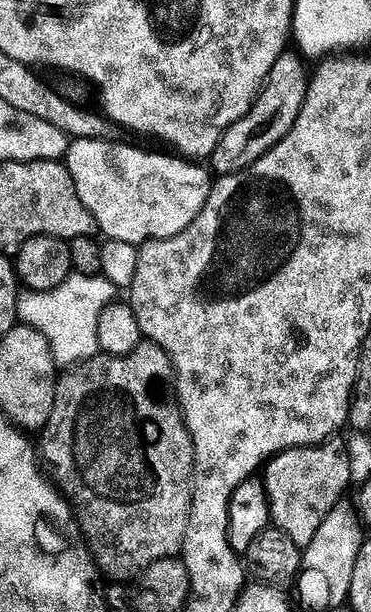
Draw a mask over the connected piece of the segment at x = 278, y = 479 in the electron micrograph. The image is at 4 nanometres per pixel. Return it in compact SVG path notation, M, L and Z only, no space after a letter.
M335 436L313 447L295 447L277 455L263 468L263 481L270 498L272 525L291 538L299 549L313 542L313 534L351 484L353 464L342 437Z

